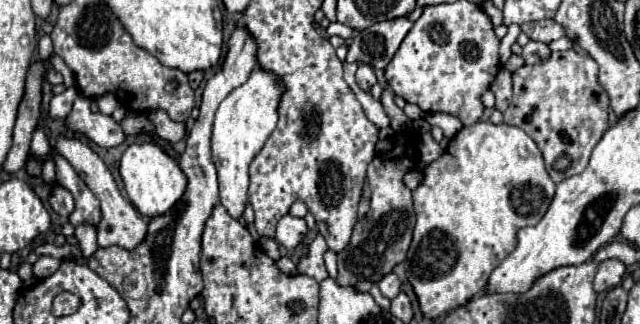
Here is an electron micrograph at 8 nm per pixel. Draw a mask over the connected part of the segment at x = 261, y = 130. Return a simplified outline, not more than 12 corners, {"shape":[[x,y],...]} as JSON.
{"shape":[[262,68],[216,110],[220,204],[240,218],[282,88]]}

